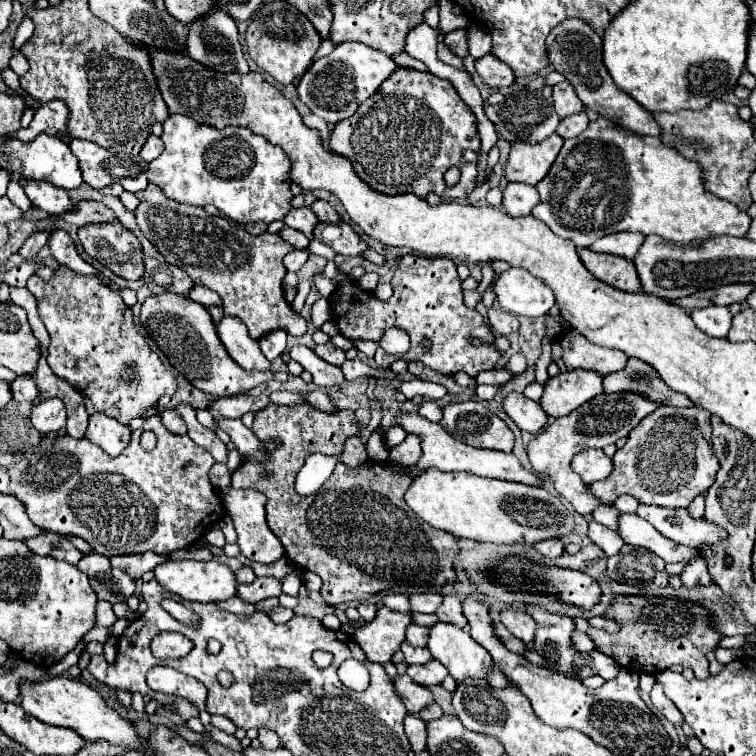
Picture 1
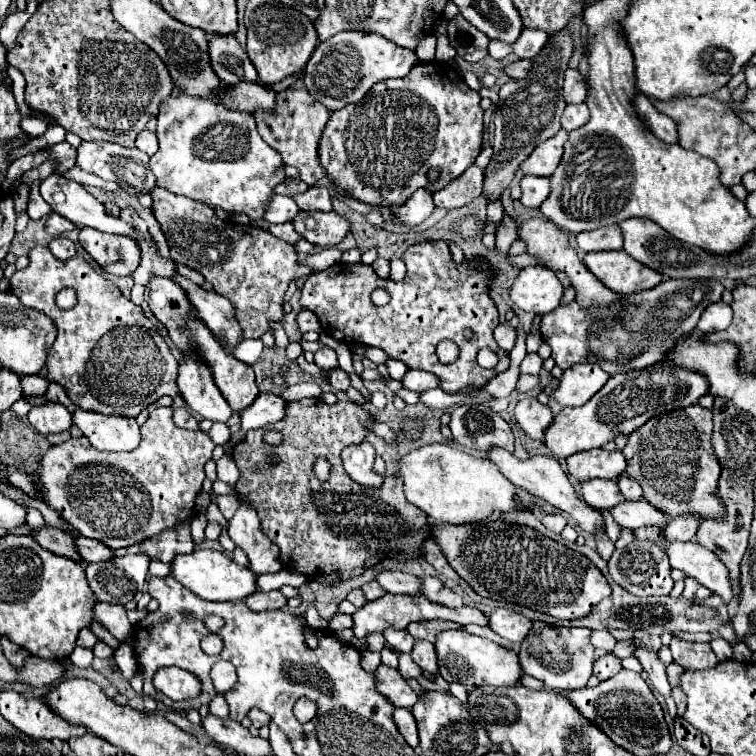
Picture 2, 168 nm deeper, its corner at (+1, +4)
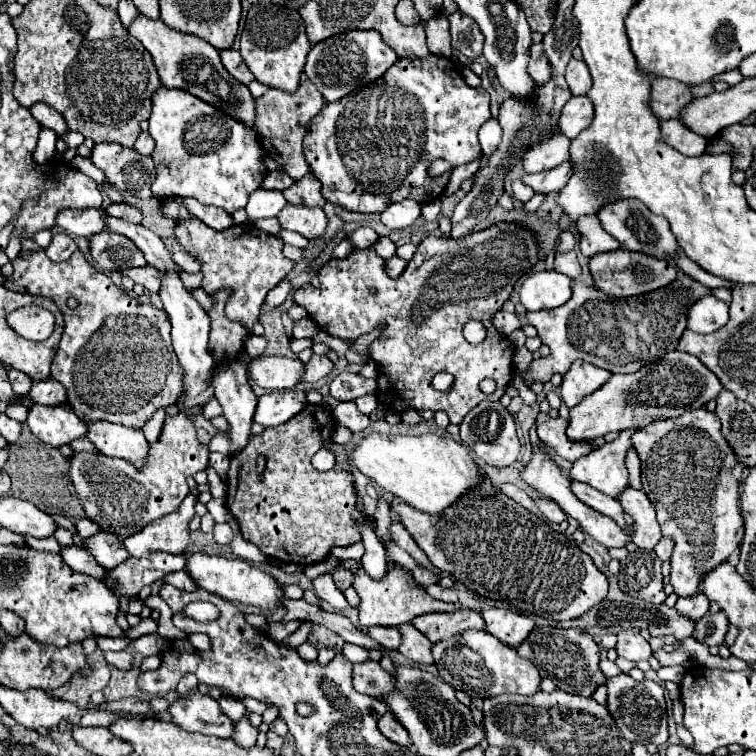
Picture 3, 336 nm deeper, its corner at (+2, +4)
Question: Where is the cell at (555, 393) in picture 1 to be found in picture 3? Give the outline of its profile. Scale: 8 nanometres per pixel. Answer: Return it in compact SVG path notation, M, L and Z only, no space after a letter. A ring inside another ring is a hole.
M574 361L572 367L568 369L568 373L564 375L564 381L560 385L562 389L562 401L568 407L578 405L586 395L594 393L598 387L602 387L606 381L610 379L610 373L590 365L586 361Z

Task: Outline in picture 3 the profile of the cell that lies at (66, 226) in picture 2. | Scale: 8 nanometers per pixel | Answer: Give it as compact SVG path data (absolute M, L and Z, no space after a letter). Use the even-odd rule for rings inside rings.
M62 209L56 215L56 227L60 227L68 235L92 237L106 229L104 225L106 211L104 209Z

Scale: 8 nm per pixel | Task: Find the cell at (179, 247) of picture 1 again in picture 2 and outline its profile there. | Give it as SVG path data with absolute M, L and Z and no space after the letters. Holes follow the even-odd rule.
M155 187L153 213L157 215L171 247L171 259L203 273L213 289L227 297L235 307L243 339L259 339L271 331L271 321L283 319L283 295L293 279L308 277L313 271L297 264L295 245L273 237L255 225L237 225L217 217L217 213L199 201L167 193Z

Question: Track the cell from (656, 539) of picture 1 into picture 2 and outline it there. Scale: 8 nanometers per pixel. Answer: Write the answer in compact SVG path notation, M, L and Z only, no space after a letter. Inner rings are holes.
M661 537L657 545L667 551L673 569L681 569L687 577L697 579L711 593L717 593L725 603L731 603L733 587L729 583L729 571L709 549L691 541L667 545L665 537Z

